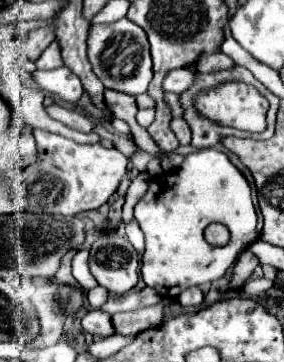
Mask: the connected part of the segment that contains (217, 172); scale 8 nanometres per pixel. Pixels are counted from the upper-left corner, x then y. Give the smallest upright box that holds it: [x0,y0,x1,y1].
[135,150,259,298]

